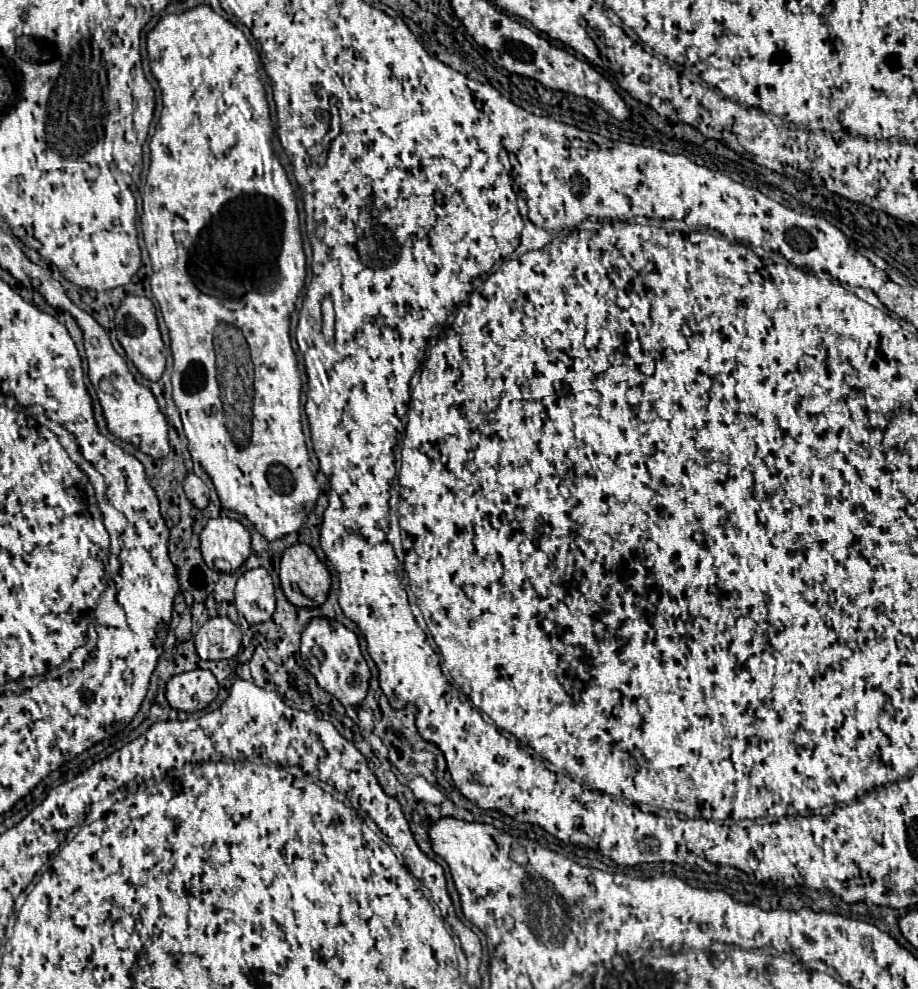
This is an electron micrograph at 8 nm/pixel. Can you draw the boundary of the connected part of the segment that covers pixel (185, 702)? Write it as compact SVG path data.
M191 670L175 674L165 688L165 698L171 708L183 712L203 710L217 696L217 680L209 670Z

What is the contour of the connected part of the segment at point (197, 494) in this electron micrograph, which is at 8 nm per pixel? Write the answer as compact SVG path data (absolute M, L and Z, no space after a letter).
M189 474L185 478L185 482L183 482L183 488L185 488L185 494L193 502L195 508L199 508L199 510L207 508L207 504L209 504L209 488L199 476Z

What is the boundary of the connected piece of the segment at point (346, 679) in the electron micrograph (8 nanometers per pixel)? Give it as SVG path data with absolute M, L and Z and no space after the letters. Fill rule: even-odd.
M313 618L301 636L301 656L305 668L315 676L317 684L335 696L343 706L359 706L365 700L371 672L361 654L359 638L355 632L329 618Z

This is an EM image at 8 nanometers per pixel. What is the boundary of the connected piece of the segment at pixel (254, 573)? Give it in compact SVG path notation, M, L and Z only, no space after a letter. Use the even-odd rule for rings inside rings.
M265 568L247 570L235 588L235 606L249 624L267 622L275 612L273 580Z

